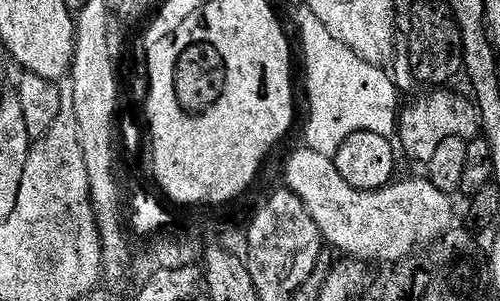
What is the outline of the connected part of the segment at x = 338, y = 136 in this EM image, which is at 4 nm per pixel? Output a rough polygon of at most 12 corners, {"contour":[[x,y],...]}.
{"contour":[[299,28],[304,145],[334,159],[358,131],[394,141],[397,90],[331,36]]}

